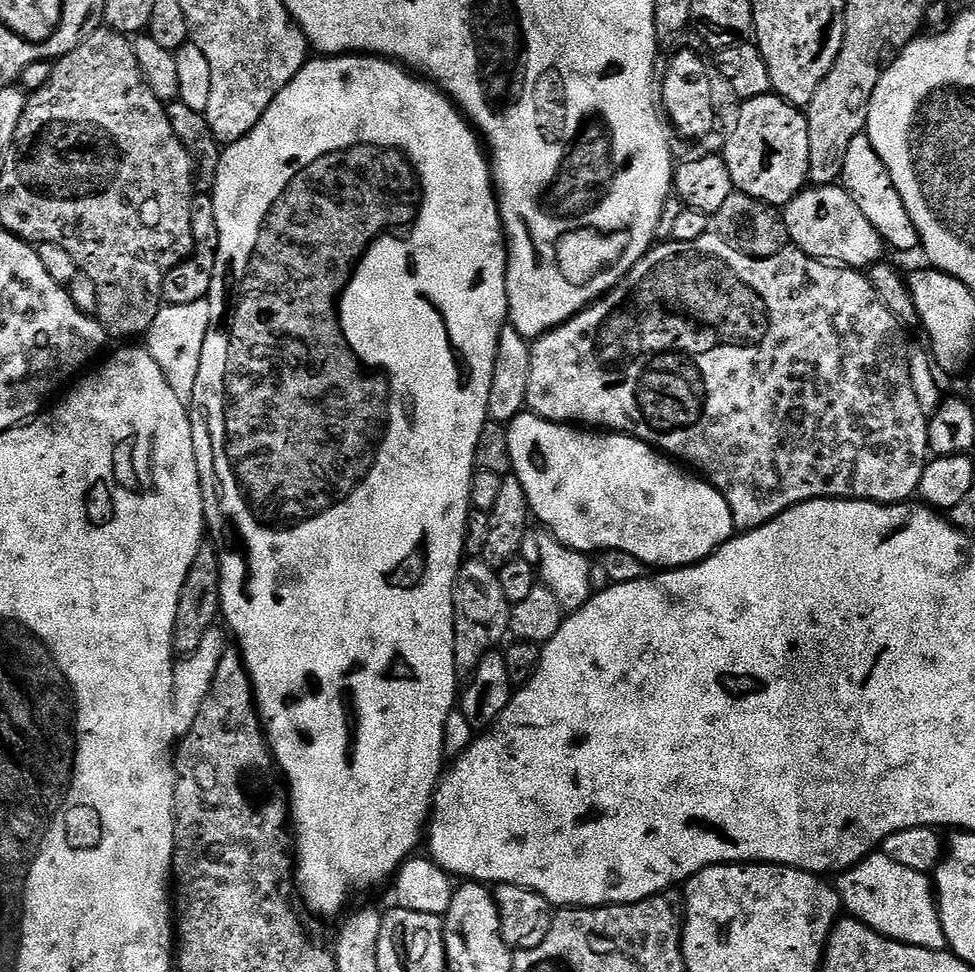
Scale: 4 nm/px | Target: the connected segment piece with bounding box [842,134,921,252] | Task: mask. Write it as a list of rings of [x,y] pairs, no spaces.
[[[866,134],[856,136],[854,142],[850,142],[850,146],[846,150],[842,186],[854,198],[854,202],[858,202],[858,210],[862,210],[862,214],[866,214],[870,226],[874,226],[874,230],[878,230],[878,234],[884,239],[885,245],[889,249],[897,248],[900,252],[912,252],[915,248],[917,251],[921,247],[920,234],[898,194],[882,158],[878,158],[878,150],[874,150],[874,146]]]

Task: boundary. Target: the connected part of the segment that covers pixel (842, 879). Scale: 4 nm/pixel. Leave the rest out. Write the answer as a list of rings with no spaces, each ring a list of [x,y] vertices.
[[[873,854],[860,864],[839,873],[835,877],[834,887],[840,895],[843,911],[878,934],[935,952],[948,948],[948,939],[942,930],[940,911],[936,905],[934,884],[925,873],[906,870],[906,866],[882,854]]]

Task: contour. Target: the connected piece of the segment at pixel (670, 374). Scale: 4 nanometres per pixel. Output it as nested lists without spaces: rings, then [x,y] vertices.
[[[709,234],[694,242],[658,244],[633,270],[629,288],[613,288],[583,312],[551,332],[544,333],[532,344],[527,411],[553,420],[556,424],[575,422],[580,426],[631,434],[685,465],[693,464],[697,468],[693,469],[726,498],[732,511],[732,523],[740,530],[760,528],[787,508],[805,504],[808,500],[869,500],[875,504],[907,504],[919,493],[922,474],[930,459],[930,416],[918,404],[918,394],[914,394],[914,352],[908,349],[905,325],[884,305],[871,279],[863,271],[815,260],[799,250],[785,250],[778,256],[756,260],[739,252],[719,234]]]

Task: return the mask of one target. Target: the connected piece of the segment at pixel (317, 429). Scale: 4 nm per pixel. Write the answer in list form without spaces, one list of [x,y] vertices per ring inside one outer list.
[[[367,54],[309,59],[300,73],[292,79],[291,84],[276,95],[276,101],[268,107],[266,114],[257,122],[255,128],[241,140],[227,145],[223,150],[224,157],[216,168],[216,189],[211,189],[210,195],[214,202],[220,235],[219,263],[223,267],[224,264],[228,267],[228,292],[232,295],[232,309],[228,312],[228,321],[225,322],[224,328],[217,327],[208,333],[206,346],[202,350],[202,366],[198,370],[194,404],[195,407],[200,407],[200,420],[198,416],[198,426],[193,427],[192,433],[196,439],[198,470],[204,487],[204,518],[211,539],[218,542],[220,553],[222,620],[230,629],[235,643],[236,640],[240,643],[238,651],[244,658],[248,677],[252,680],[252,690],[256,693],[256,711],[260,713],[264,734],[268,738],[279,771],[286,777],[286,787],[290,793],[290,816],[294,821],[294,852],[298,857],[298,863],[294,868],[294,884],[298,889],[299,899],[302,904],[304,899],[305,909],[308,907],[310,911],[317,912],[320,916],[338,915],[339,917],[345,911],[344,903],[355,892],[378,887],[388,875],[389,879],[399,872],[401,864],[415,853],[412,851],[419,844],[421,847],[430,823],[436,789],[446,768],[444,754],[446,718],[450,718],[450,714],[458,704],[458,684],[456,688],[458,669],[454,654],[456,641],[454,594],[460,566],[466,559],[468,518],[474,511],[472,478],[478,471],[476,447],[484,425],[490,420],[488,403],[492,393],[496,355],[502,330],[509,323],[508,245],[490,160],[481,137],[445,92],[441,92],[435,84],[413,74],[395,60]]]

